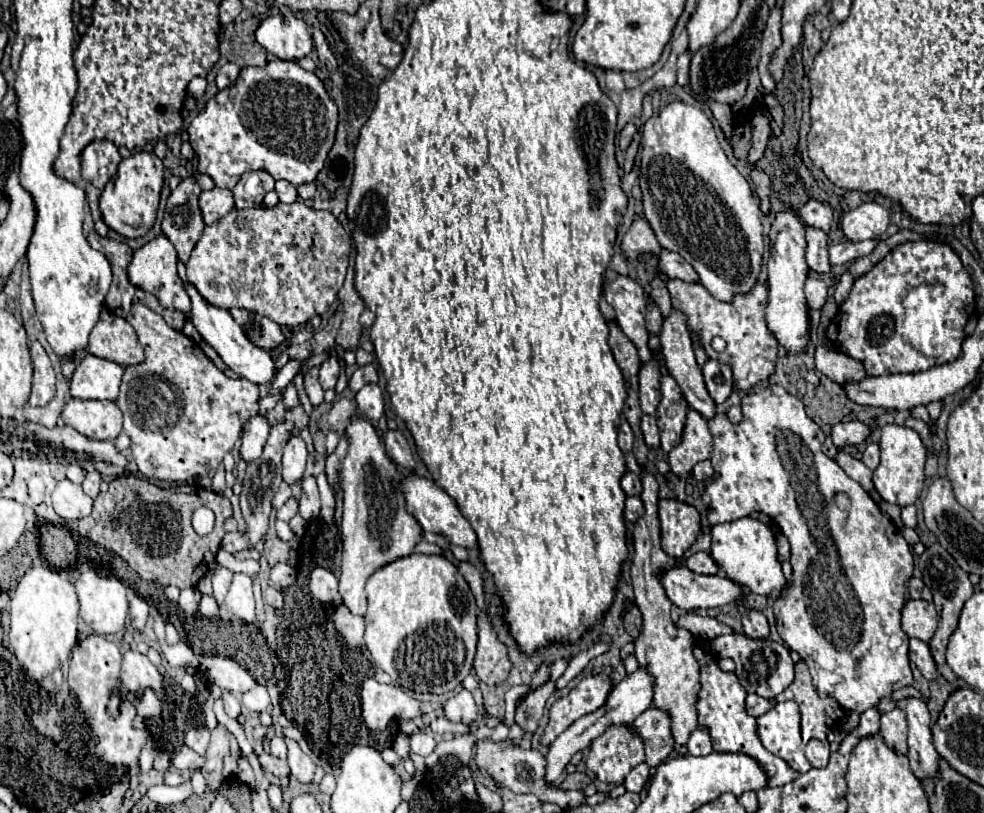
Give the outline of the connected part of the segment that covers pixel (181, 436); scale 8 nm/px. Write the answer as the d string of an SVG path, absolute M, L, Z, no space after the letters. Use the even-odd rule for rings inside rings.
M134 304L126 320L132 324L146 350L142 364L128 366L124 370L120 394L116 398L116 404L124 414L124 432L130 438L130 450L138 470L148 480L166 482L186 482L190 478L216 472L224 454L232 450L240 438L244 424L258 414L258 386L244 378L228 378L188 336L168 326L160 314L152 312L144 304Z

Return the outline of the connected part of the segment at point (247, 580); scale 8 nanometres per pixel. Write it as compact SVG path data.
M236 574L232 586L226 594L228 610L242 618L244 622L254 622L254 594L252 594L252 578L246 574Z

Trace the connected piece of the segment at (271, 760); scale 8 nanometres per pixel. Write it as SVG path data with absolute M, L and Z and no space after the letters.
M260 754L260 764L262 764L264 772L272 772L278 778L284 778L284 776L290 774L288 764L284 760L280 760L280 758L270 756L270 754Z

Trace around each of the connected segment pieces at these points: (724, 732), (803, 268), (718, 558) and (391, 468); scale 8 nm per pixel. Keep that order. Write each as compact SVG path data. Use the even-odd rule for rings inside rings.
M698 640L692 648L694 658L700 664L700 692L696 700L696 710L698 710L698 726L708 728L708 734L712 736L712 748L716 752L740 752L746 756L752 756L758 764L764 764L764 772L772 776L772 784L768 786L784 786L798 778L798 772L794 772L782 758L770 754L760 738L756 736L756 718L746 712L744 700L746 700L746 690L738 682L734 672L724 672L718 666L718 658L704 648L704 644Z
M788 208L774 214L772 230L770 230L770 258L768 258L768 306L766 320L768 328L776 334L780 346L788 354L802 354L808 344L808 306L804 298L804 280L808 274L808 264L804 260L806 240L804 240L804 224L798 214Z
M740 518L740 520L728 522L728 524L712 526L710 556L726 572L726 576L730 580L748 586L756 594L776 600L786 584L786 578L784 578L780 562L778 562L778 554L776 554L776 540L774 540L770 528L760 524L754 518Z
M356 408L346 424L348 454L342 462L342 574L340 596L352 614L366 612L366 580L384 564L408 556L422 540L422 528L406 510L406 502L398 484L402 472L392 464L384 452L384 444L374 426Z

